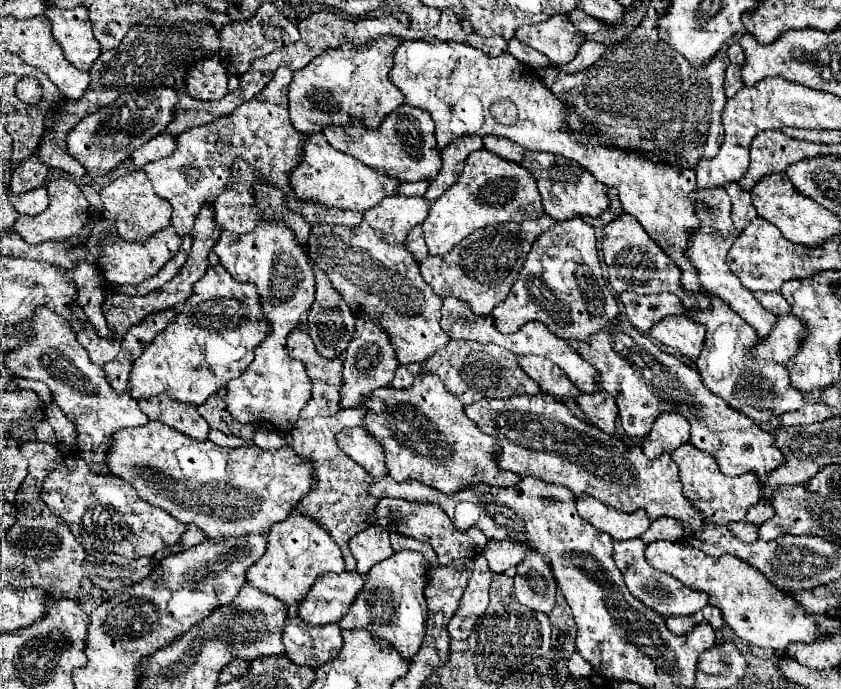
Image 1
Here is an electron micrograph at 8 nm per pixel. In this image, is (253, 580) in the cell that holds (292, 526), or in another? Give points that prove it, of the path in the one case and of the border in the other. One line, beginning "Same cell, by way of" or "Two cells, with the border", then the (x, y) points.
Same cell, by way of (278, 533), (269, 558)

